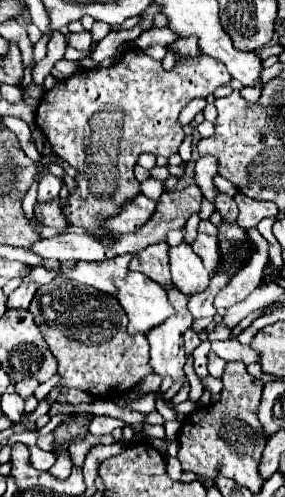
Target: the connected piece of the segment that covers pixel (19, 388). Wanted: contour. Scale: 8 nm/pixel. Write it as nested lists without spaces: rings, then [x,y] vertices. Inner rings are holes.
[[[26,378],[16,384],[16,394],[20,394],[22,398],[28,398],[28,396],[34,396],[34,390],[40,386],[40,382],[36,382],[34,378]]]

